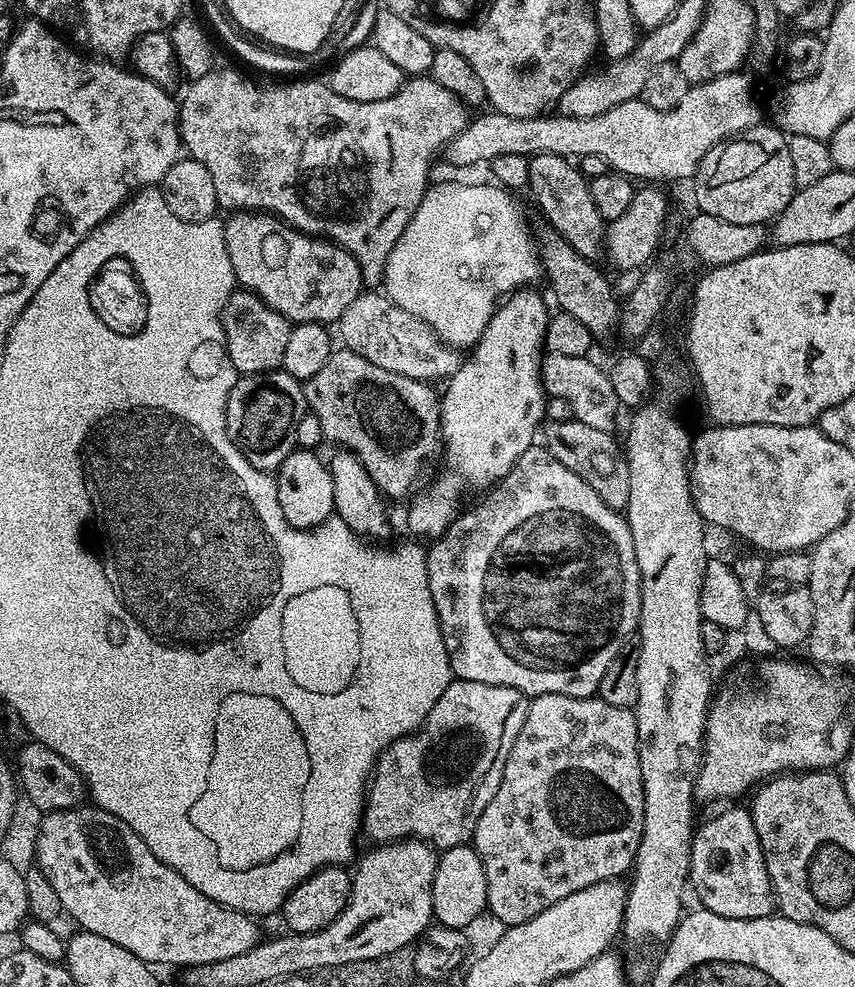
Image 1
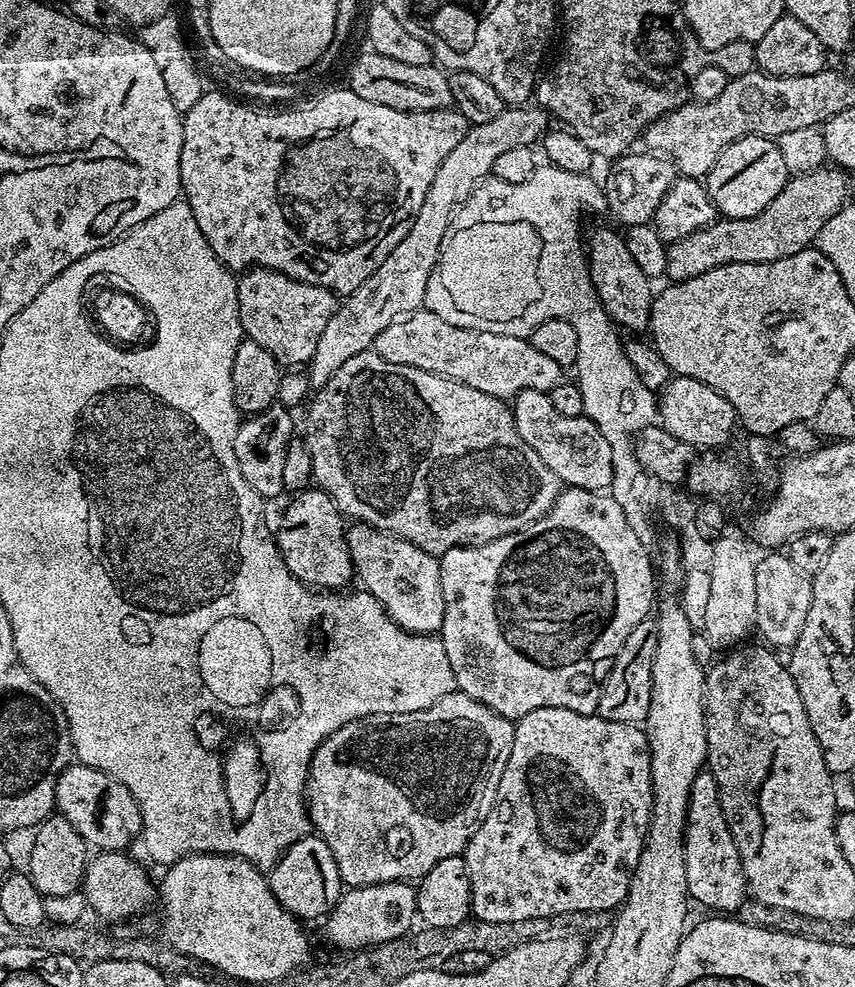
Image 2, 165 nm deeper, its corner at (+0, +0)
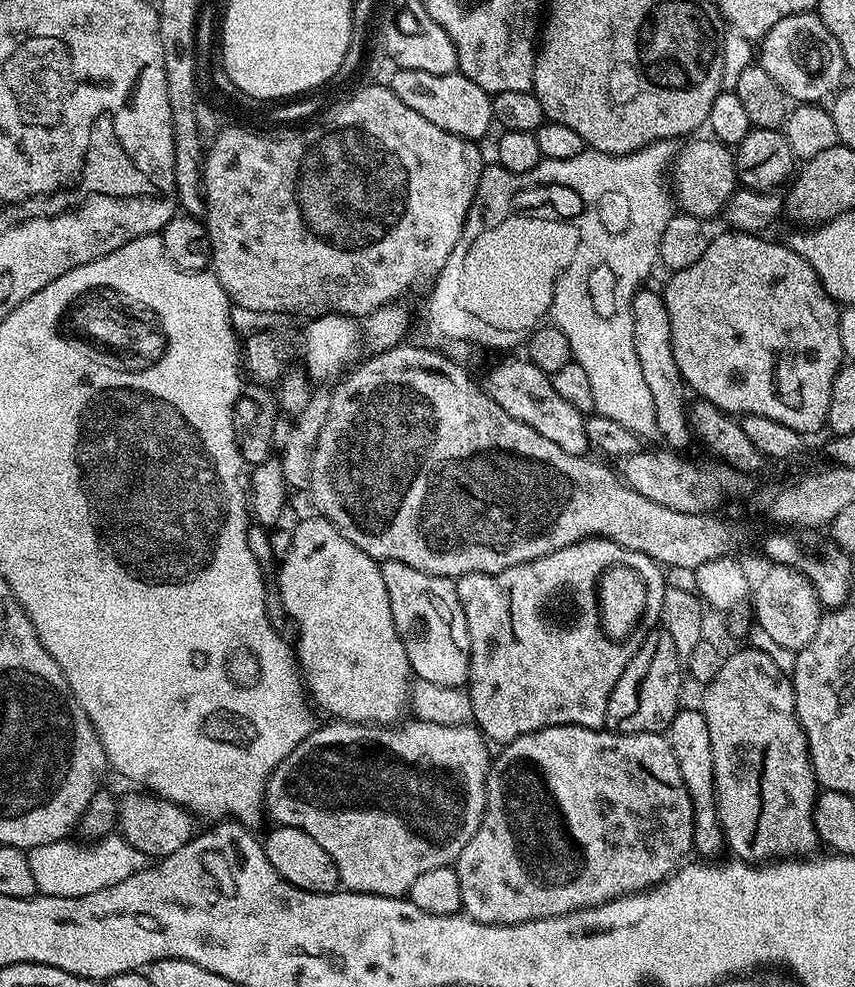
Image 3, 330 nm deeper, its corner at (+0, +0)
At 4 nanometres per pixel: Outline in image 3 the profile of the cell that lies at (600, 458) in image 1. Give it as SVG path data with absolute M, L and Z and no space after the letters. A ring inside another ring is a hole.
M526 358L504 360L501 364L494 365L489 370L488 377L482 380L482 387L487 396L494 398L494 402L498 402L498 406L502 406L506 414L510 414L510 418L538 430L542 438L550 438L550 442L554 442L554 446L561 450L566 450L566 454L582 456L589 451L584 425L585 413L574 410L570 402L565 402L554 391L551 375L538 370L538 366L534 366Z

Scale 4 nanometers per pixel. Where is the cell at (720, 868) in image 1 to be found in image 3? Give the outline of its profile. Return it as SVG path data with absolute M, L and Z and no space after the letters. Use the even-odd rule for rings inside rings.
M688 706L681 707L680 711L676 713L676 717L674 718L674 722L670 722L670 726L667 730L667 738L670 742L670 750L674 750L674 759L678 761L678 770L682 770L682 782L686 782L686 790L690 794L690 802L692 803L692 809L694 810L694 834L692 835L692 847L698 853L701 852L701 857L704 858L716 858L721 855L725 851L726 845L724 842L724 831L722 830L722 826L720 825L720 819L718 818L718 810L716 809L716 791L714 790L714 754L710 750L710 729L706 726L706 718L704 717L703 711L699 707L696 708L688 708Z

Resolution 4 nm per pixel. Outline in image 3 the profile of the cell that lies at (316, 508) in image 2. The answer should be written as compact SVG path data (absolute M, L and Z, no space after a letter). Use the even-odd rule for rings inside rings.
M312 514L309 520L308 517L301 519L288 553L279 564L280 600L289 618L296 623L294 655L311 703L332 720L395 725L410 704L412 668L406 658L406 646L402 646L390 614L390 596L386 594L386 582L382 582L378 561L358 550L358 546L346 539L329 520Z

